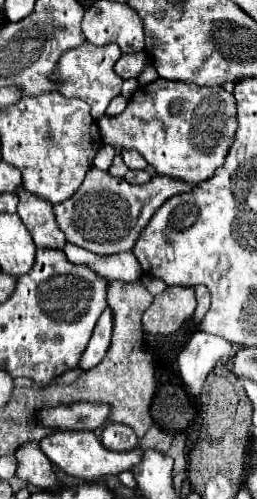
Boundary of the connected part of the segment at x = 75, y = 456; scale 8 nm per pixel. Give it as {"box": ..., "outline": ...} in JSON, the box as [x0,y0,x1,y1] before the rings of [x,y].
{"box":[38,432,142,480],"outline":[[[54,432],[46,438],[42,438],[38,444],[40,444],[40,450],[50,458],[52,464],[56,464],[60,470],[64,470],[66,474],[80,478],[80,480],[94,480],[94,478],[106,476],[106,474],[120,474],[120,472],[136,466],[136,462],[140,462],[140,456],[142,456],[138,448],[132,452],[106,450],[94,432]]]}

